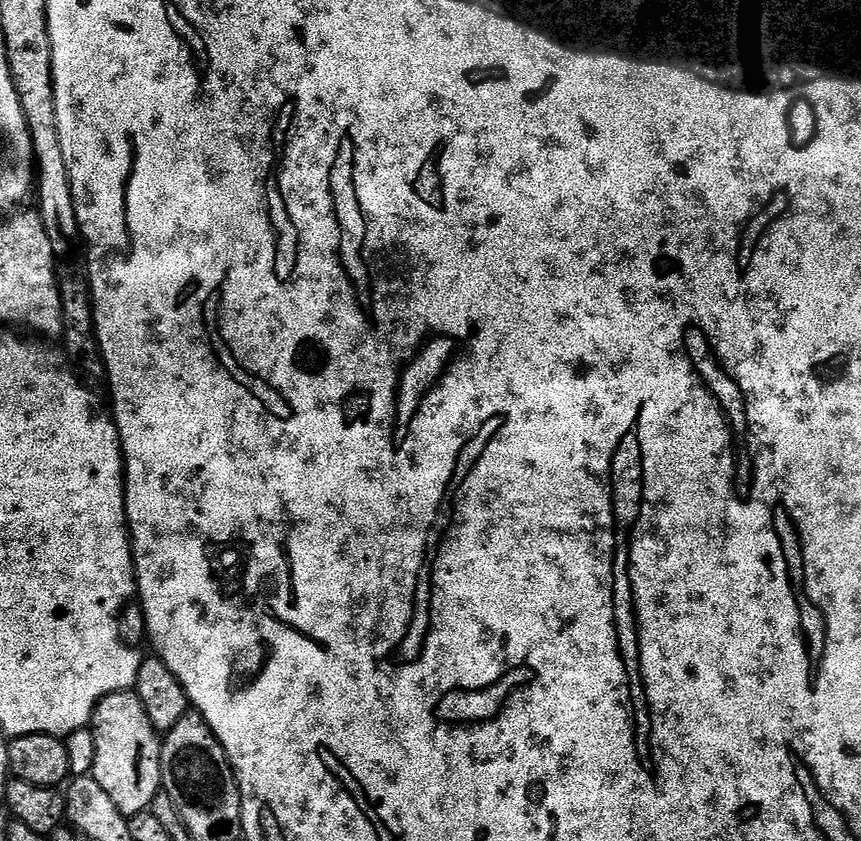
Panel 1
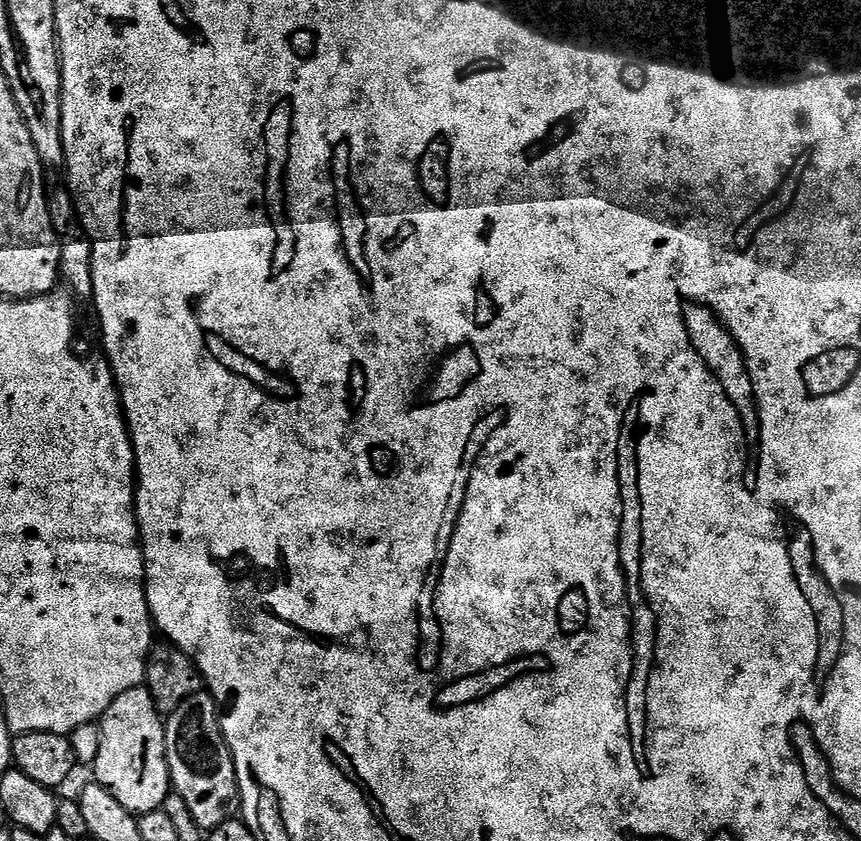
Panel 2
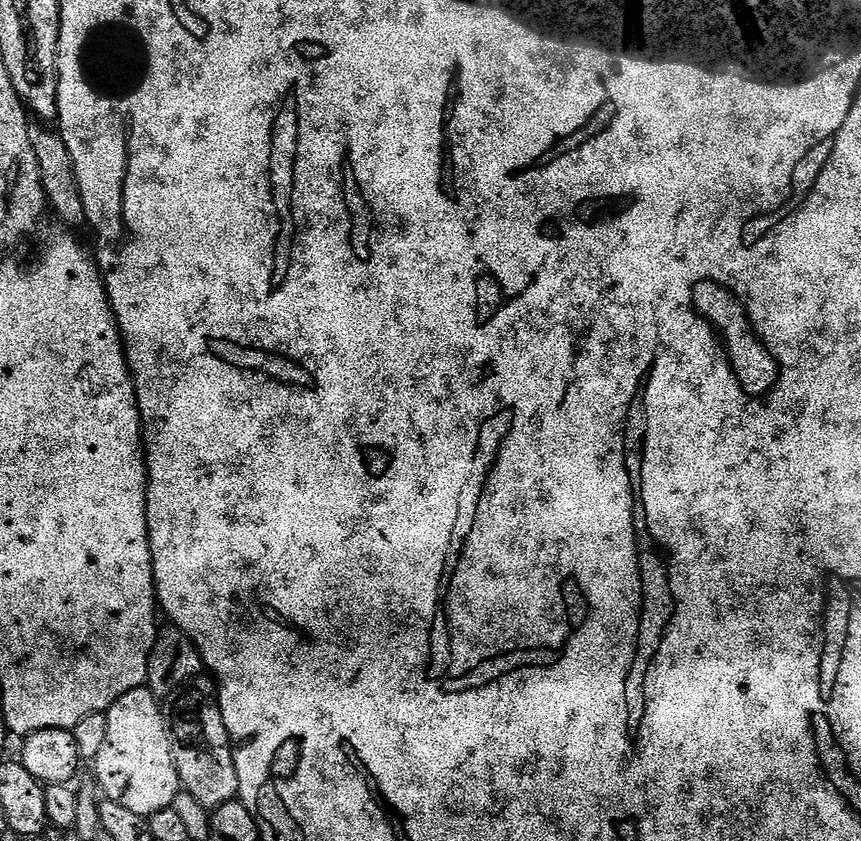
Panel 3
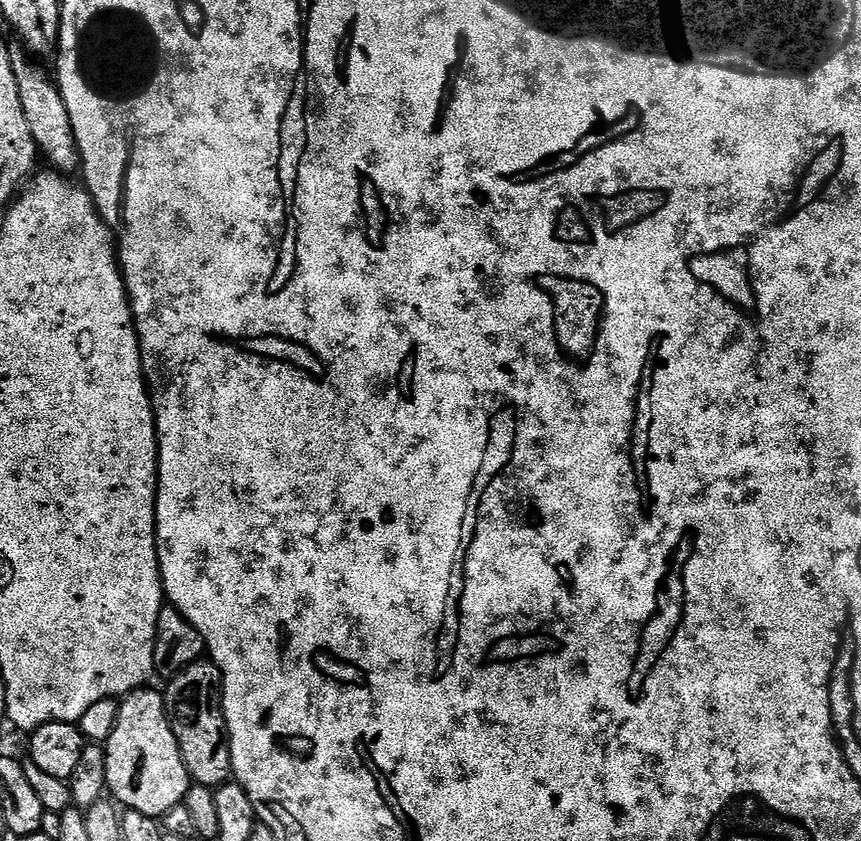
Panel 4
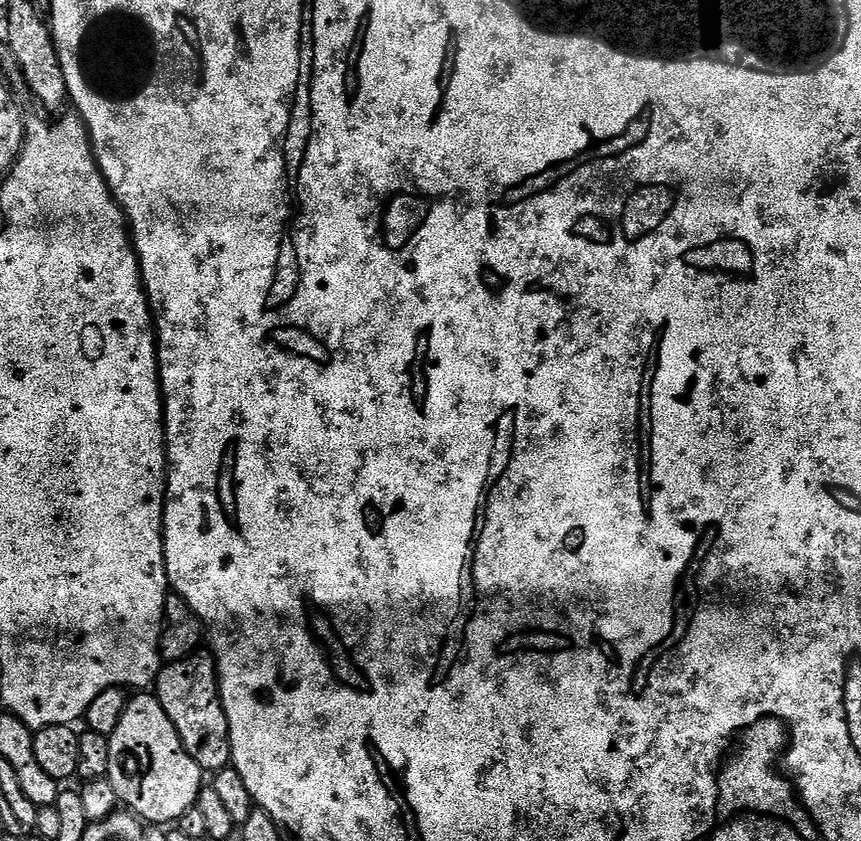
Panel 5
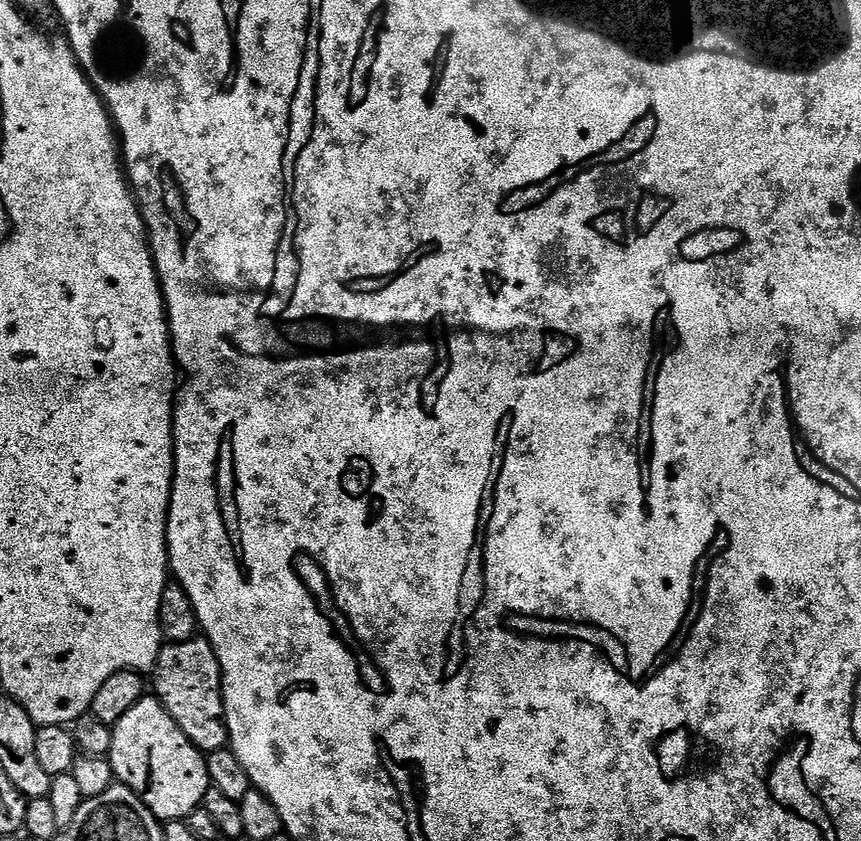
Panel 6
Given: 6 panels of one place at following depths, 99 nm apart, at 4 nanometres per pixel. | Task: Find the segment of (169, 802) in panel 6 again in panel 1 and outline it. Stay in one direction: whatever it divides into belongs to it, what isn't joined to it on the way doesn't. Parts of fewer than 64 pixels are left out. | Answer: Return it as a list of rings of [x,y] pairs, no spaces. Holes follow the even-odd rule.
[[[135,691],[115,692],[102,698],[92,715],[90,725],[94,734],[94,766],[91,776],[110,794],[114,806],[124,816],[147,812],[162,790],[160,783],[161,737],[156,737],[157,725],[152,723],[148,710]]]

